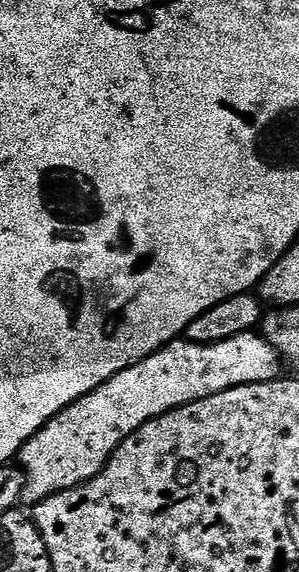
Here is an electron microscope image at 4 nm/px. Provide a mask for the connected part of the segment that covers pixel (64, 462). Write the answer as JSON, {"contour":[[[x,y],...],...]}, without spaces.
{"contour":[[[249,332],[247,334],[239,334],[230,340],[222,340],[214,344],[198,344],[197,342],[189,342],[187,340],[177,340],[169,342],[167,346],[163,346],[161,350],[155,350],[150,356],[146,356],[146,360],[142,360],[138,364],[134,364],[130,368],[126,368],[122,372],[115,374],[110,380],[106,380],[106,384],[102,384],[98,388],[94,388],[94,392],[90,392],[86,396],[82,396],[78,400],[74,400],[74,404],[70,404],[62,412],[58,412],[58,416],[54,416],[45,426],[41,428],[34,437],[32,437],[26,445],[20,450],[18,455],[19,469],[24,471],[24,492],[23,501],[28,504],[35,504],[42,501],[43,498],[49,498],[52,494],[57,494],[63,490],[69,490],[75,486],[81,486],[83,482],[88,482],[94,476],[98,476],[98,472],[102,472],[102,468],[110,460],[110,456],[122,444],[122,440],[126,440],[126,436],[130,436],[134,432],[138,432],[138,428],[142,428],[142,424],[146,424],[150,420],[154,420],[158,416],[162,416],[166,412],[170,412],[174,408],[182,408],[186,404],[190,404],[194,400],[206,400],[206,396],[214,396],[218,392],[226,392],[230,388],[238,388],[246,384],[258,384],[259,382],[274,382],[282,374],[282,359],[280,353],[275,350],[272,345],[267,342],[264,335],[259,332]]]}

